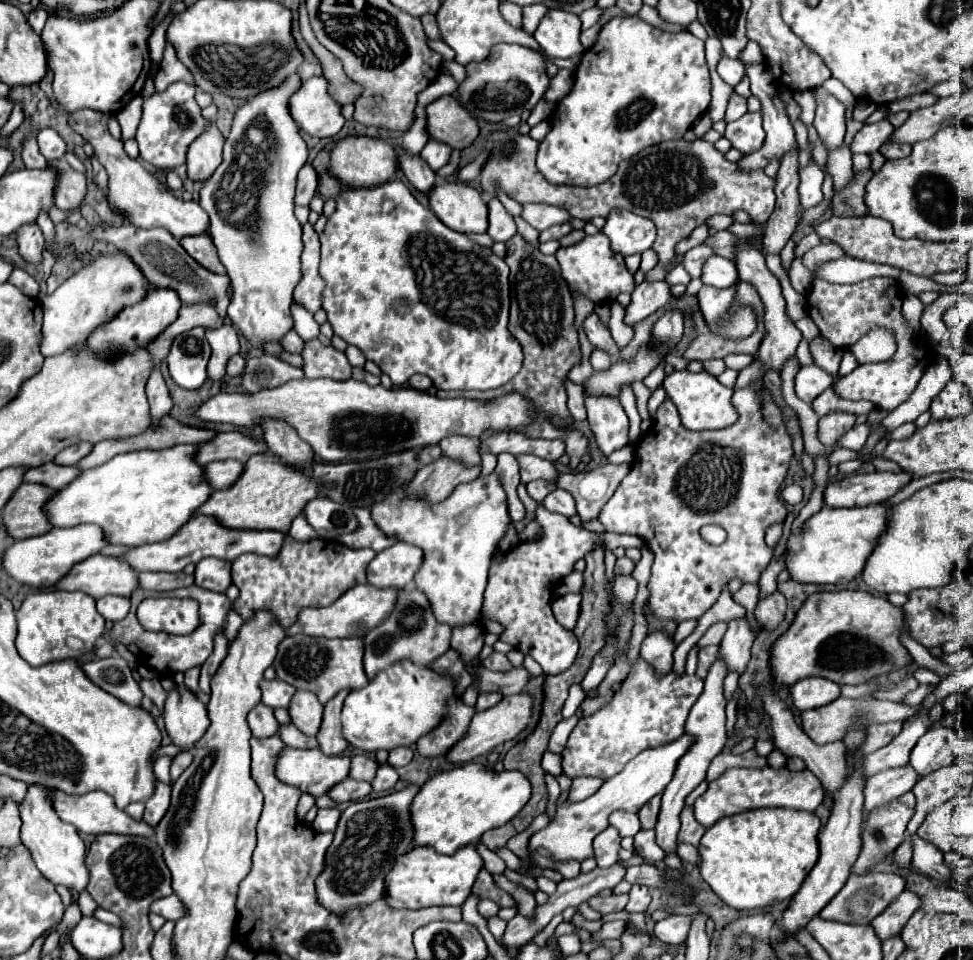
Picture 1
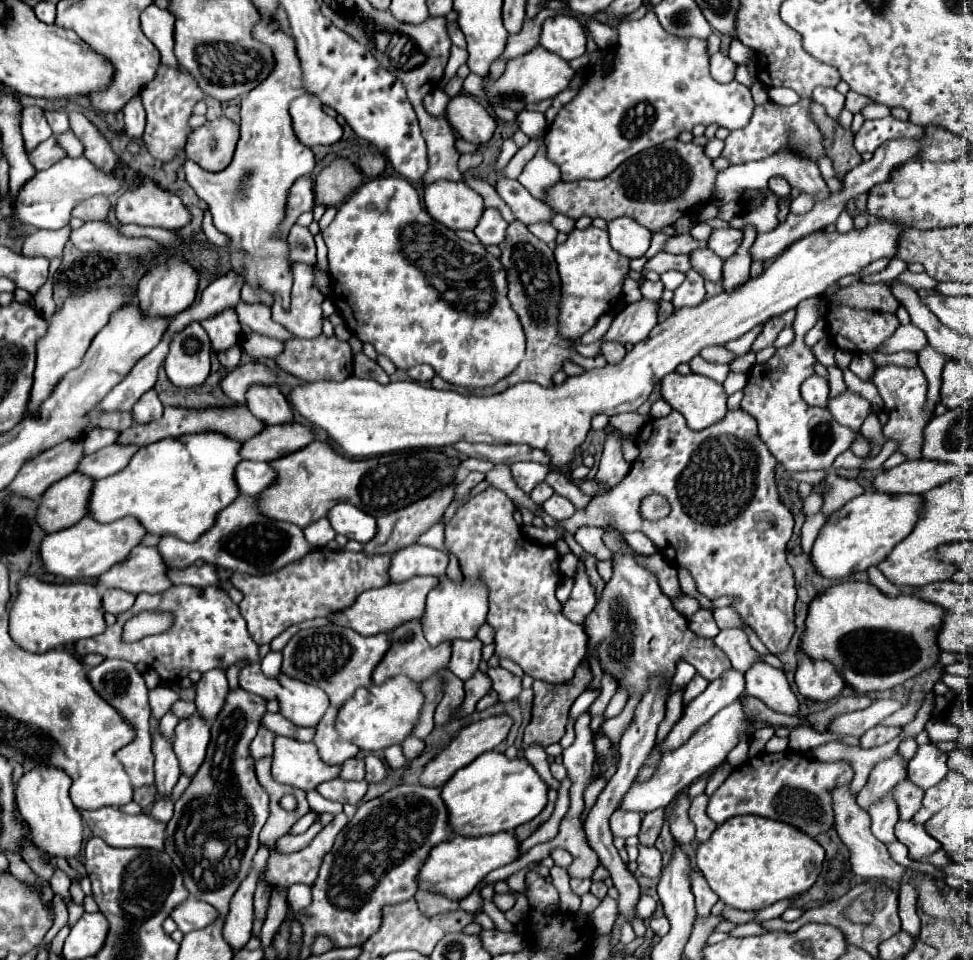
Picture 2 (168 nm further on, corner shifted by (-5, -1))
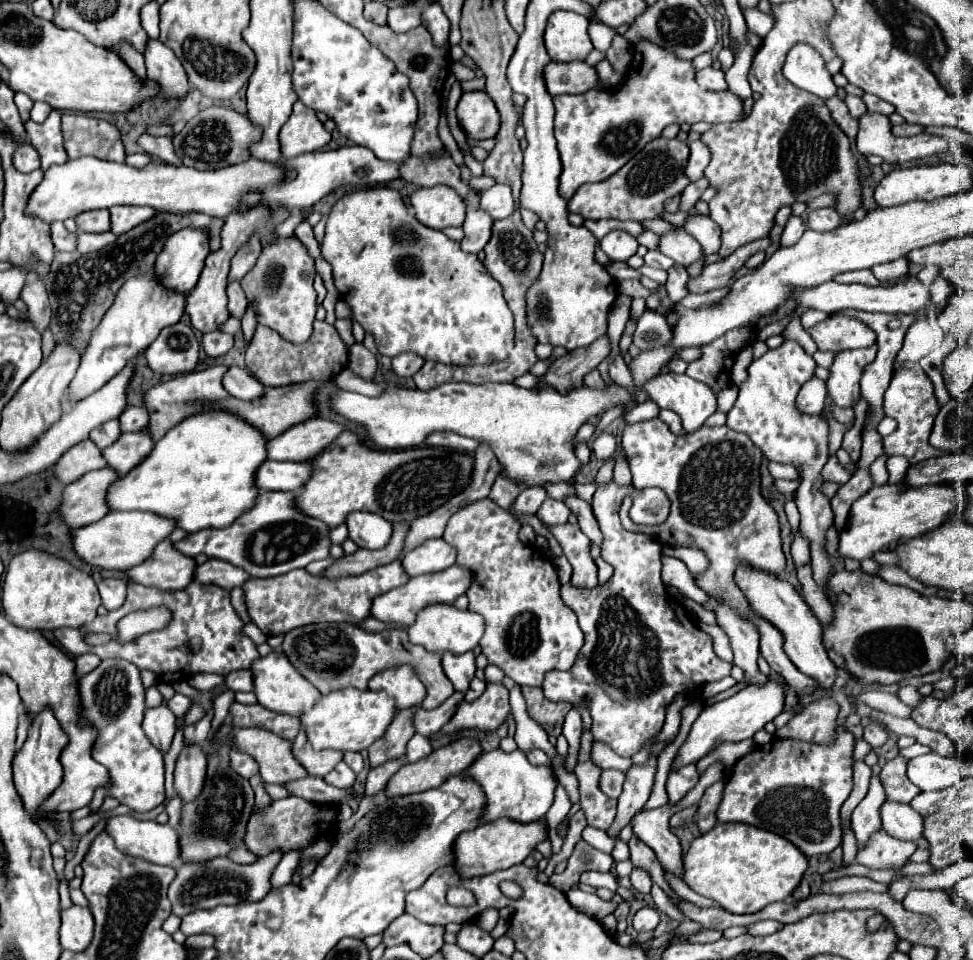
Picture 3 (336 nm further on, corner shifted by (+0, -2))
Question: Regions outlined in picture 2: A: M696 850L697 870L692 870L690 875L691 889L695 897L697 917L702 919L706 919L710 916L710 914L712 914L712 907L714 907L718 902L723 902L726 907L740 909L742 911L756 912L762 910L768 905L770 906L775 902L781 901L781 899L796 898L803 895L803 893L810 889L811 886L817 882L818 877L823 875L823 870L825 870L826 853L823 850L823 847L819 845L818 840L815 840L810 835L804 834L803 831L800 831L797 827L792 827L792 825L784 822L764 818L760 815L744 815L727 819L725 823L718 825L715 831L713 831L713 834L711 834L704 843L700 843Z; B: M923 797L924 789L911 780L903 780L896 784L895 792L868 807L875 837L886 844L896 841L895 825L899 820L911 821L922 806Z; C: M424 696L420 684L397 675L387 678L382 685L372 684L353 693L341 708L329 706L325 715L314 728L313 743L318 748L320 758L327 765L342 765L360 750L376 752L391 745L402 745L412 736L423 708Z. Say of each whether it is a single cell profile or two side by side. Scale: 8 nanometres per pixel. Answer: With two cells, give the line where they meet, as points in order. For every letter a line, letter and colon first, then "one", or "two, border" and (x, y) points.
A: two, border (697, 870), (708, 885), (720, 901)
B: two, border (895, 792), (895, 802), (900, 819)
C: two, border (339, 708), (334, 723), (335, 729), (342, 739), (352, 742), (359, 750)

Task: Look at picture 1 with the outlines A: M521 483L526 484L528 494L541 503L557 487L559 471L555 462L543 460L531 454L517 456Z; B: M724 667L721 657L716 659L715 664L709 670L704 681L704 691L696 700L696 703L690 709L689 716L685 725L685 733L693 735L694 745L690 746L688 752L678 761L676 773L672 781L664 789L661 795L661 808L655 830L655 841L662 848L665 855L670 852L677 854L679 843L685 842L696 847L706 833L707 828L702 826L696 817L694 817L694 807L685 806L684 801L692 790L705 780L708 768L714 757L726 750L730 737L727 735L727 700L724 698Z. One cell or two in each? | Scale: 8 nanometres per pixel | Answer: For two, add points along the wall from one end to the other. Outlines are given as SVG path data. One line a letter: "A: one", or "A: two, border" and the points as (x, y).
A: two, border (556, 483), (546, 479), (533, 479), (526, 484)
B: two, border (684, 805), (679, 816), (680, 827), (676, 837), (679, 842)

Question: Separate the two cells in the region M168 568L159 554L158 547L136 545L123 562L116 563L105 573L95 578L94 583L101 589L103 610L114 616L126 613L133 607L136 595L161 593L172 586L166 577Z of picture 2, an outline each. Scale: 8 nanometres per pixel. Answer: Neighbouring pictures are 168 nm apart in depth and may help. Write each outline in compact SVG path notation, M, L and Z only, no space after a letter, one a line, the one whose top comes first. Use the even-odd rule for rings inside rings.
M136 545L123 562L116 563L95 578L100 589L122 589L127 594L161 593L172 586L166 577L168 568L158 547Z
M101 589L103 610L114 616L126 613L133 607L136 595L122 589Z

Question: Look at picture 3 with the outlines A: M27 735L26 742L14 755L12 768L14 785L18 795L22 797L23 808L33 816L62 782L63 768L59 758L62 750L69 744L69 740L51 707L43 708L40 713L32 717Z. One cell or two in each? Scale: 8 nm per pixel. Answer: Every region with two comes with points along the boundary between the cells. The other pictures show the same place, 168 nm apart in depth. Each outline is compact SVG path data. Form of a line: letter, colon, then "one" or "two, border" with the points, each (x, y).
A: one

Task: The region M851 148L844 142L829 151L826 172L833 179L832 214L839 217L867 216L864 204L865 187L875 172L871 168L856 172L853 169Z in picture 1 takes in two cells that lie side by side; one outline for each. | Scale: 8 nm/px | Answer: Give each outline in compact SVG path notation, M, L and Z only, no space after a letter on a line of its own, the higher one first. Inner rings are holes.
M844 142L841 146L829 151L827 158L826 172L833 179L833 189L842 190L854 175L851 148Z
M871 168L854 171L852 180L842 188L834 190L832 214L839 217L867 216L868 209L864 204L865 187L875 172Z

